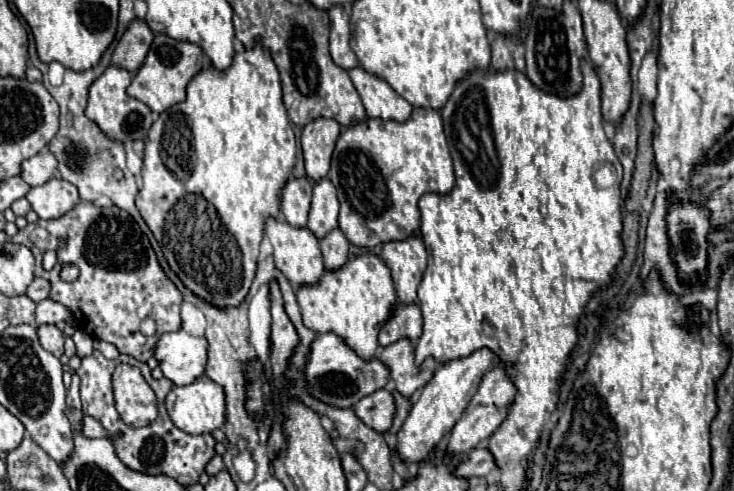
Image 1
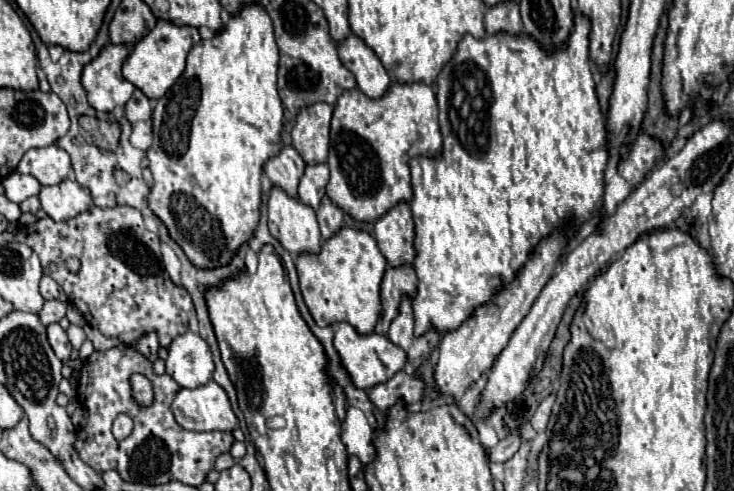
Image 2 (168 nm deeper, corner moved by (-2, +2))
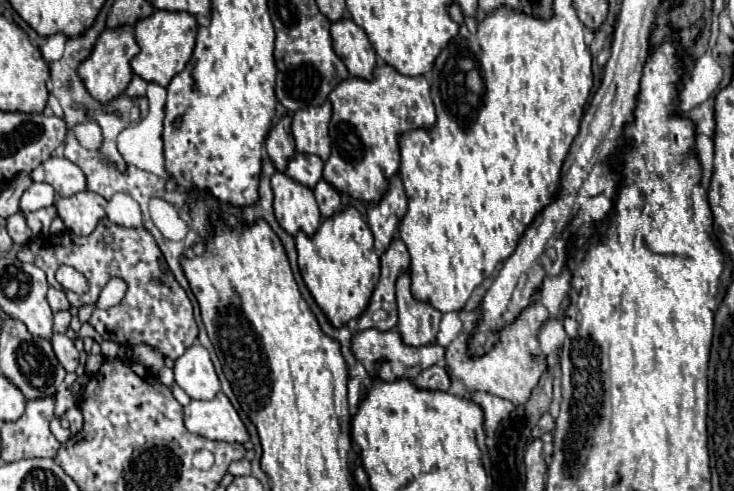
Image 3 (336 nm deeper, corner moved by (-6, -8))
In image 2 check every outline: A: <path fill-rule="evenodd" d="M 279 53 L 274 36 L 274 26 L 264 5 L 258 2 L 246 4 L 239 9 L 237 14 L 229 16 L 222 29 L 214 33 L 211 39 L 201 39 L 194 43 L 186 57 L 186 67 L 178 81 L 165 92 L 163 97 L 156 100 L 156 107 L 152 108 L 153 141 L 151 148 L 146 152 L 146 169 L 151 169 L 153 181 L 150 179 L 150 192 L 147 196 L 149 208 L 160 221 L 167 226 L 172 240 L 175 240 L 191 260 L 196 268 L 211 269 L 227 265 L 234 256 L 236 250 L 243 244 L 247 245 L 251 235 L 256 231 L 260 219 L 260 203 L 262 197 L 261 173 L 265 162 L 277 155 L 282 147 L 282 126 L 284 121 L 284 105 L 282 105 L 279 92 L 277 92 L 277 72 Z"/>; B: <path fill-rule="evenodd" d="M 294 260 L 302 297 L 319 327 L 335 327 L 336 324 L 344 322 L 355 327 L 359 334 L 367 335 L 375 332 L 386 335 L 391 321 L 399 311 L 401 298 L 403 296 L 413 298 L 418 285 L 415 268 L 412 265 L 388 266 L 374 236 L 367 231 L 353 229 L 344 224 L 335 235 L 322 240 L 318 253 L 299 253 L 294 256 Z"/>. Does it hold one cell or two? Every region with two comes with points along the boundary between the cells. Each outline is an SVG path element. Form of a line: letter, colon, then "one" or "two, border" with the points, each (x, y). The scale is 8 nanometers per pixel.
A: one
B: two, border (388, 266), (380, 280), (380, 310), (373, 327), (374, 331)

